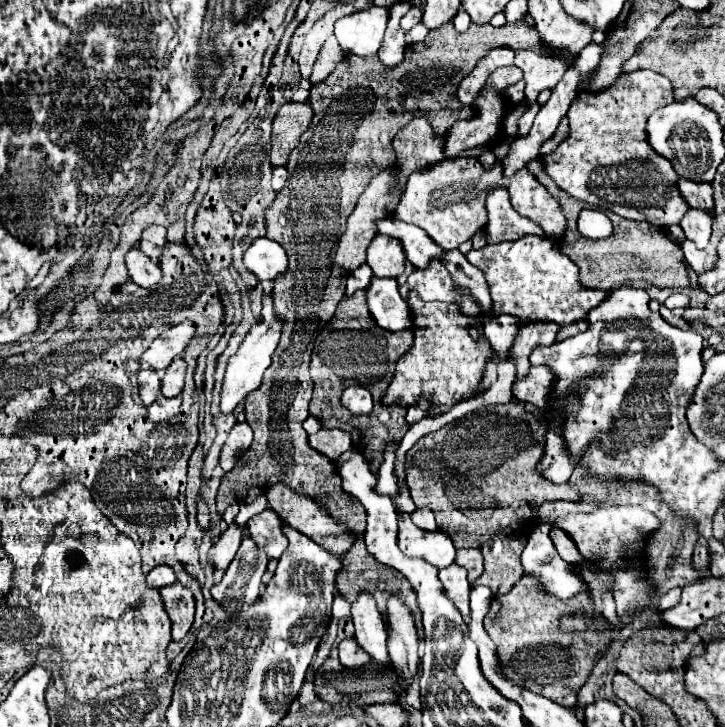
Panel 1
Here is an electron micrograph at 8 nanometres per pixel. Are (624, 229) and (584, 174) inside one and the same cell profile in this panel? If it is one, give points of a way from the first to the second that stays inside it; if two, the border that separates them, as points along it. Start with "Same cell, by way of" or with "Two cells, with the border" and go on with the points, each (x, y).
Two cells, with the border (606, 212), (617, 214), (617, 216), (620, 216), (621, 218), (628, 218), (632, 221), (649, 222), (649, 224), (660, 226), (666, 229)

